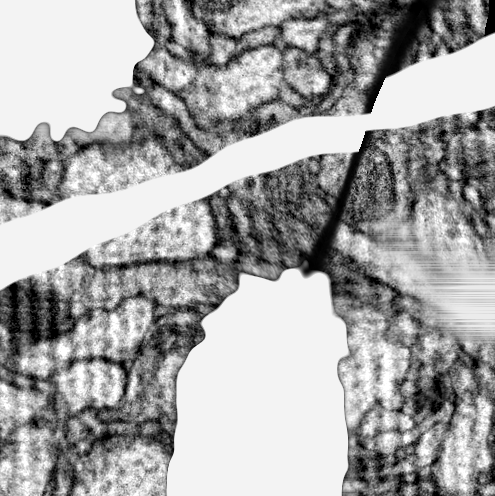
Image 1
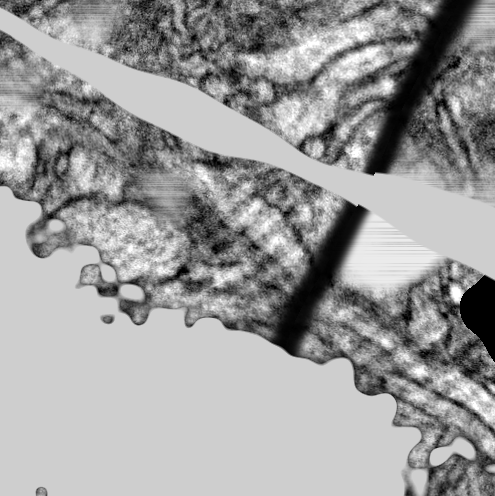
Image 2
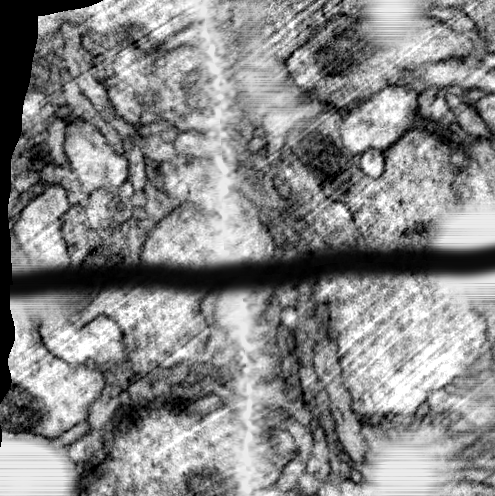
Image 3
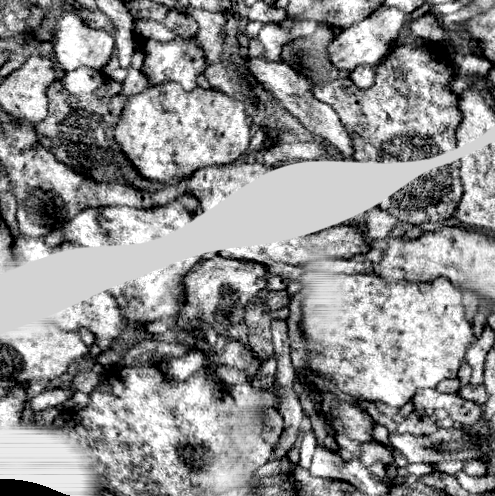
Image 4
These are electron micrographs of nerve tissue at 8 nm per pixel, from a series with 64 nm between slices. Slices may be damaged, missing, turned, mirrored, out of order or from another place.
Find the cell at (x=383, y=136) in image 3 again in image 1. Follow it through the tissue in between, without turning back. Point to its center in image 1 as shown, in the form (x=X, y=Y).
(x=219, y=94)

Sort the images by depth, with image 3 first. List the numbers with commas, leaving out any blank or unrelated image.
3, 4, 2, 1

